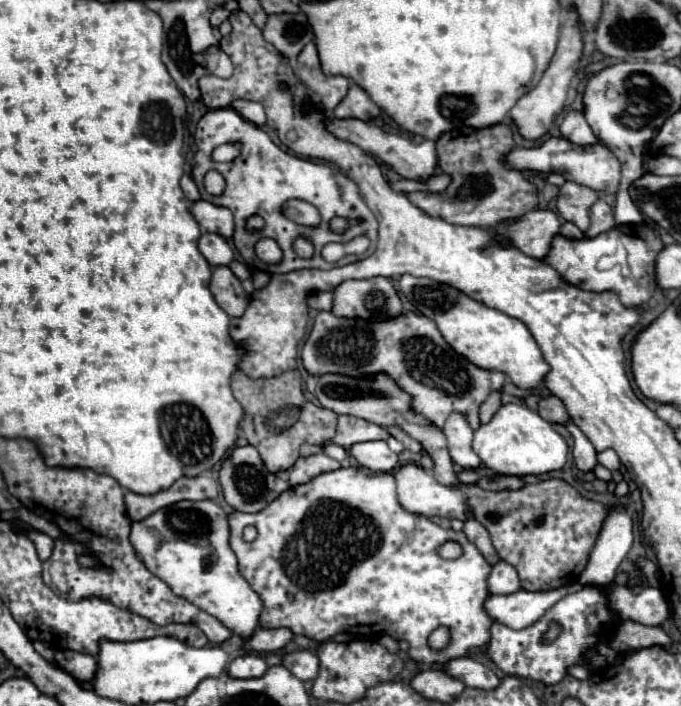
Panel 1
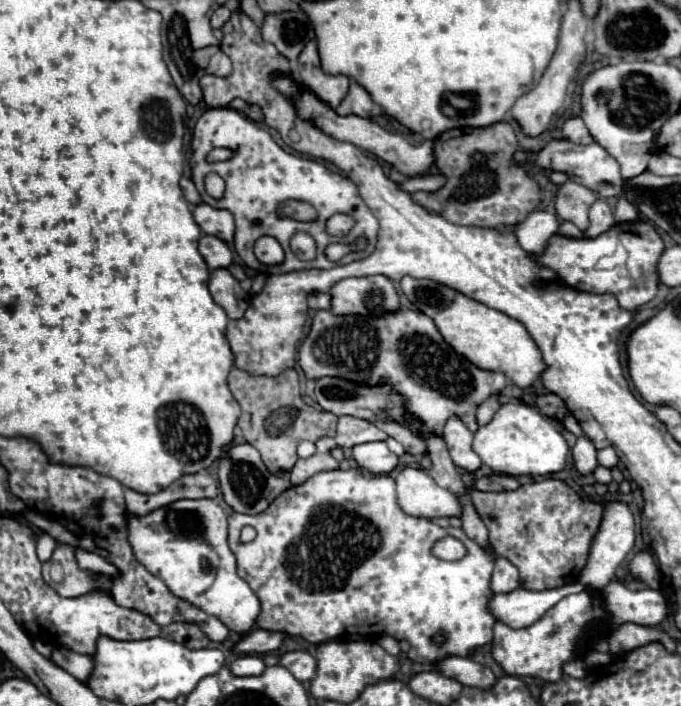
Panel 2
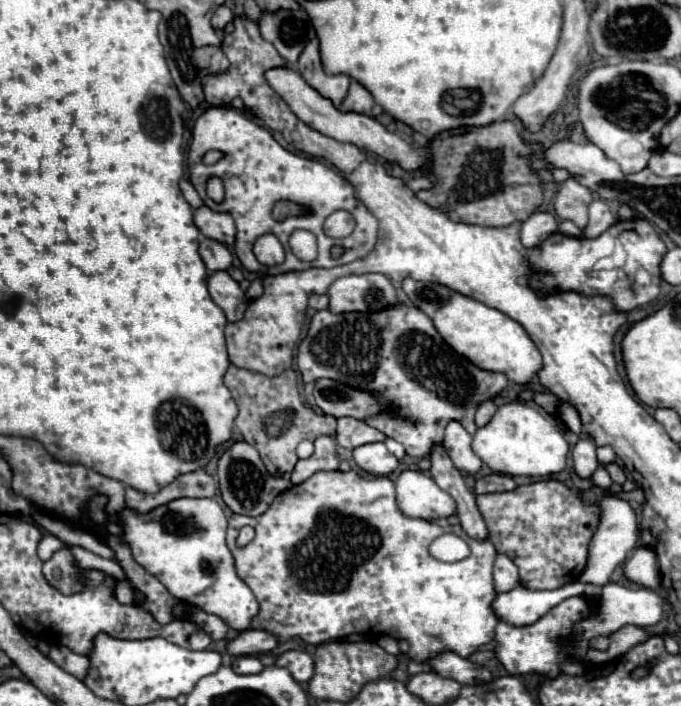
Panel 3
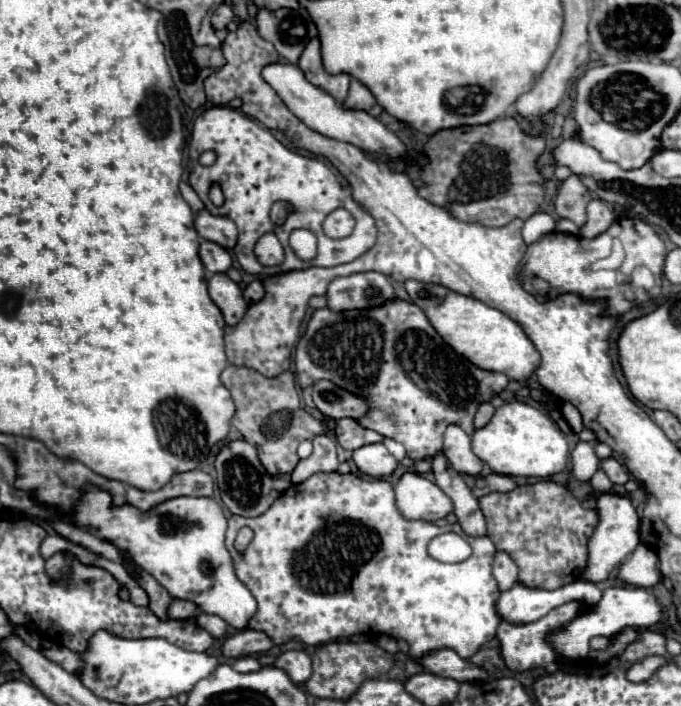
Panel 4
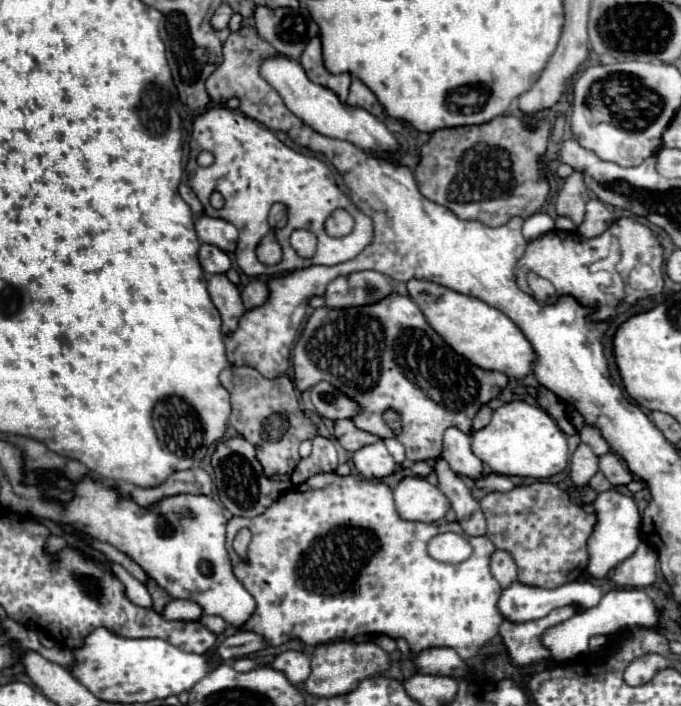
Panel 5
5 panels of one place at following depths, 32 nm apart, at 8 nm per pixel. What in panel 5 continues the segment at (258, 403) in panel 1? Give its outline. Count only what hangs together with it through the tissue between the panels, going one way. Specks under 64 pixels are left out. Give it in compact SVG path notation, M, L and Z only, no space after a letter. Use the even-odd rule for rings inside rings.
M228 366L220 374L220 382L232 396L230 426L234 426L248 442L256 444L256 456L264 468L264 474L270 478L278 474L292 474L300 462L300 442L308 438L312 440L318 434L316 424L300 412L300 402L292 378L278 376L274 380L268 380L254 368Z

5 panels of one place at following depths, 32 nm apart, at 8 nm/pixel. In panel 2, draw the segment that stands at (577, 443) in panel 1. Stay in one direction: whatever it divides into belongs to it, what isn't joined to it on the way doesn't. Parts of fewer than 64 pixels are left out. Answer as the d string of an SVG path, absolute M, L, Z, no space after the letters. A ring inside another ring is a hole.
M566 420L566 422L562 422L562 424L566 426L566 430L570 430L570 432L576 436L576 446L572 448L574 466L578 468L580 474L590 474L590 472L594 472L594 468L598 466L594 444L584 436L582 428L580 428L574 420Z

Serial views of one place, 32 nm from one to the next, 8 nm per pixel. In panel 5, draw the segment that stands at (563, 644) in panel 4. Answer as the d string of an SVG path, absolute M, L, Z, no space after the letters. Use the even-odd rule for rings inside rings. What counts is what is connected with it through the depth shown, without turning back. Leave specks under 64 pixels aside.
M612 588L608 590L600 604L588 610L578 612L576 616L572 616L570 620L546 630L544 634L544 644L550 648L552 658L556 662L564 662L564 660L572 660L576 656L586 656L588 654L588 640L596 634L604 634L604 636L614 636L616 632L622 632L624 628L652 628L656 626L660 618L660 608L656 606L656 602L638 588Z

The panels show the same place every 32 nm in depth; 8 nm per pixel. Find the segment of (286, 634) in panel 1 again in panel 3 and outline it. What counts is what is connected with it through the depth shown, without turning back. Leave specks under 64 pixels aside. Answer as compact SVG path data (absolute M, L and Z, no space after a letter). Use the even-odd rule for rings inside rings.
M246 630L238 634L232 642L228 642L228 654L240 656L240 654L262 654L270 652L278 646L278 636L266 632L266 630Z

